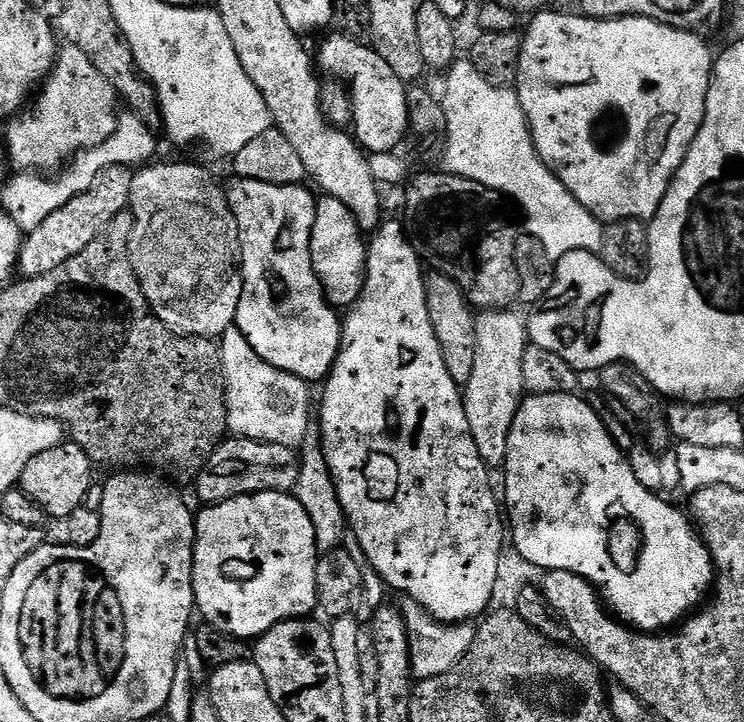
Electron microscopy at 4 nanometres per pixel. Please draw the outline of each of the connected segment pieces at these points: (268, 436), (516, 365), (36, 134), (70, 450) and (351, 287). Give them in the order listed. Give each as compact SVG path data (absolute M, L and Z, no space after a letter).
M232 325L225 330L223 335L220 337L220 361L222 362L223 368L223 380L224 380L224 396L227 398L227 422L229 431L238 438L250 439L258 441L266 441L268 444L284 445L287 448L301 447L305 440L305 436L309 429L312 427L312 421L310 421L310 408L314 406L314 400L312 404L312 396L310 394L311 385L296 375L288 374L285 371L280 371L276 367L270 366L264 359L259 358L258 354L255 353L254 348L250 346L250 342L246 341L246 336L242 334L240 330Z
M484 310L476 316L474 374L470 374L470 382L462 388L466 422L470 422L470 434L474 434L474 446L478 446L478 454L492 470L499 469L503 465L506 446L510 443L510 426L514 426L514 418L526 395L522 382L522 354L530 343L528 325L523 315L519 316L512 311L516 310Z
M61 47L56 54L56 65L52 67L48 79L44 81L30 106L17 112L7 121L8 129L4 132L5 145L3 144L3 147L8 153L9 165L24 174L59 173L69 161L86 151L87 148L106 142L106 138L114 134L118 119L116 104L118 108L118 97L114 86L110 86L110 82L106 82L106 78L102 78L102 74L94 70L90 58L86 58L86 54L82 54L82 50L77 48Z
M75 442L59 444L57 448L42 450L38 458L30 458L26 462L26 470L22 470L19 487L44 511L45 517L63 522L66 514L85 507L88 491L92 488L92 471L94 465L91 458Z
M321 195L316 201L314 230L310 238L310 258L314 266L314 274L320 279L324 297L329 304L337 310L351 308L364 289L364 273L368 270L368 249L365 233L360 231L354 214L350 214L350 210L346 210L346 206L342 202L338 202L338 198Z

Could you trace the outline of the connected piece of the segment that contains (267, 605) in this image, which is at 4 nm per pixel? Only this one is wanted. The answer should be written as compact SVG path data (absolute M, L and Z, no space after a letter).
M255 492L249 496L236 496L233 500L223 500L221 504L210 504L199 509L195 513L196 517L196 549L192 555L192 585L194 586L194 594L196 595L196 608L204 617L203 623L216 628L219 632L224 632L228 636L237 636L240 640L247 640L249 642L255 641L266 630L270 630L278 622L283 620L303 620L311 617L317 611L318 605L316 602L316 562L318 559L318 549L316 547L316 539L314 538L314 525L310 522L310 514L306 514L306 510L302 510L302 502L296 500L295 495L286 492Z

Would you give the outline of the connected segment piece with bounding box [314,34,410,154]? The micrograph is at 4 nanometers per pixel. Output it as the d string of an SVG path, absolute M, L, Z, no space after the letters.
M335 35L326 37L320 44L320 53L315 53L314 60L319 71L329 72L332 76L340 75L342 79L348 80L348 88L352 91L350 128L356 143L365 153L395 153L396 147L403 142L404 135L407 137L410 132L406 81L398 78L394 70L390 70L389 64L375 48L351 36Z

